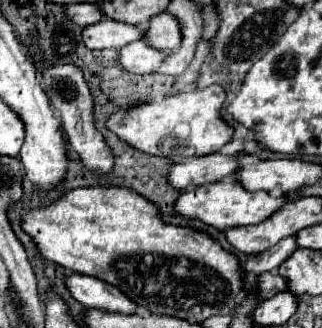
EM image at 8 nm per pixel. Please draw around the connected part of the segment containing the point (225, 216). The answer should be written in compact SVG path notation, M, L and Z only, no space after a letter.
M222 179L216 183L192 187L184 191L176 203L174 203L174 213L186 217L186 219L198 219L210 227L216 227L220 231L230 229L230 227L240 227L240 225L252 225L268 219L276 209L280 209L286 203L284 197L272 197L266 191L246 191L242 185L238 185L234 179Z

